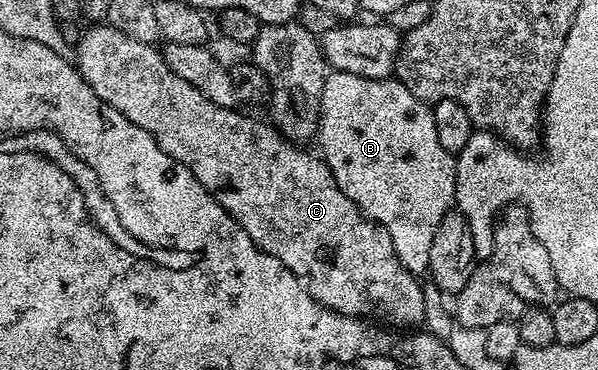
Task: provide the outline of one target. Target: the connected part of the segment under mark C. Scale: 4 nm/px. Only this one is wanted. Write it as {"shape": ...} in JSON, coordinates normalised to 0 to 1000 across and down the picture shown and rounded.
{"shape":[[[159,59],[147,76],[152,78],[134,103],[132,122],[129,116],[124,122],[122,170],[132,186],[135,211],[156,243],[156,254],[162,254],[162,265],[169,265],[169,276],[182,276],[182,286],[189,286],[189,297],[209,308],[209,319],[216,319],[216,330],[236,341],[236,351],[251,357],[263,384],[263,395],[269,405],[276,405],[276,416],[283,416],[283,427],[311,443],[314,459],[329,481],[329,492],[336,492],[336,503],[343,503],[346,522],[403,608],[410,632],[416,632],[416,643],[423,643],[430,668],[457,686],[457,697],[468,703],[492,746],[498,746],[502,757],[512,765],[513,786],[532,822],[542,822],[545,832],[555,832],[559,843],[567,843],[572,854],[599,854],[619,859],[622,868],[634,865],[627,870],[639,870],[642,878],[659,881],[667,892],[692,889],[687,886],[692,876],[706,870],[707,851],[714,843],[714,811],[707,803],[707,778],[699,768],[697,746],[661,692],[657,646],[651,638],[649,622],[609,581],[605,565],[577,530],[542,430],[528,419],[527,411],[523,416],[512,411],[507,400],[498,400],[493,392],[498,386],[488,384],[472,357],[455,343],[452,332],[441,330],[438,335],[436,327],[425,324],[420,314],[405,314],[400,297],[393,292],[371,292],[349,276],[349,265],[343,254],[336,254],[336,243],[329,243],[329,232],[316,232],[316,222],[309,222],[309,211],[296,211],[296,200],[289,200],[289,189],[283,189],[271,138],[259,119],[229,114],[222,103],[216,103],[216,92],[202,92],[202,81],[196,81],[189,68],[177,59]]]}

